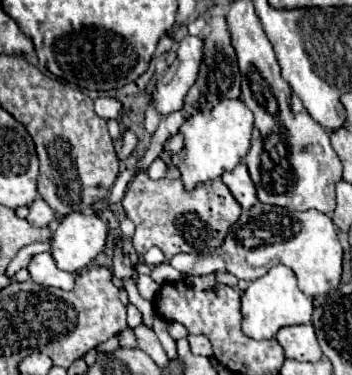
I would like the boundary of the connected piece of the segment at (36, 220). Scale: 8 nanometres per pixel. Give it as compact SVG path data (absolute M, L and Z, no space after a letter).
M38 197L32 205L30 205L30 215L26 217L34 227L44 227L44 225L48 225L48 223L52 223L52 221L56 221L58 219L58 223L62 221L62 217L60 215L56 215L56 211L42 199L42 197Z

